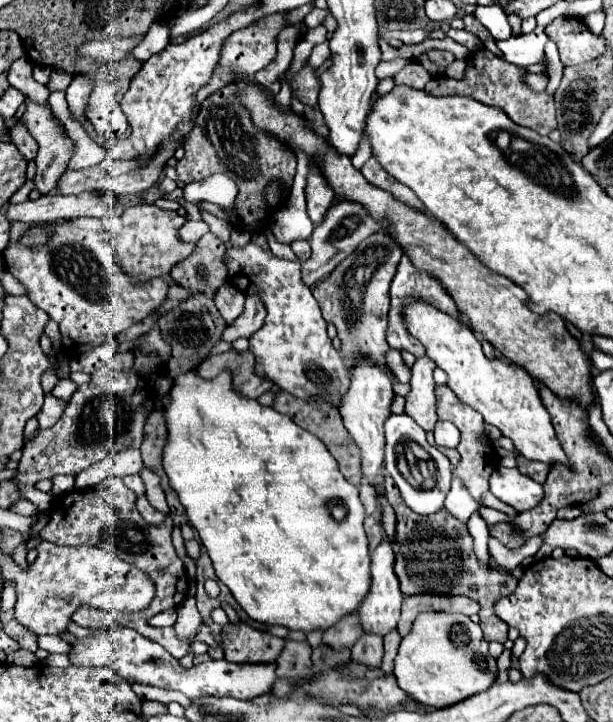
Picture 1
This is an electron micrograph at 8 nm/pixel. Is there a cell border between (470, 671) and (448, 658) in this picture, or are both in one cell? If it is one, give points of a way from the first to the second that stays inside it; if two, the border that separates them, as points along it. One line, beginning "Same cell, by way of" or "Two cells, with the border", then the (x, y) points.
Same cell, by way of (459, 660)

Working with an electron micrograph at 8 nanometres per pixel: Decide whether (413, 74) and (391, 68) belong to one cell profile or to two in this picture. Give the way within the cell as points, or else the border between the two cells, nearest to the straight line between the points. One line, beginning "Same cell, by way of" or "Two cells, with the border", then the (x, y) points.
Two cells, with the border (393, 78), (396, 73), (405, 69), (405, 66), (408, 66), (410, 61)

